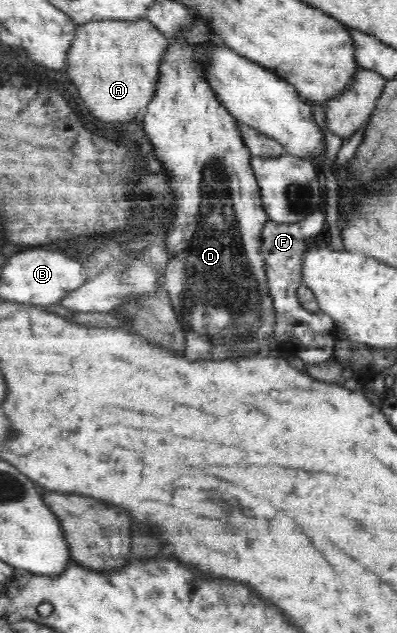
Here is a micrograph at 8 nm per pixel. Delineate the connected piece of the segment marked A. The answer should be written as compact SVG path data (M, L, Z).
M147 17L137 21L121 21L120 19L103 19L89 21L78 26L73 43L67 53L66 72L77 87L81 101L93 113L95 119L105 123L131 123L137 115L143 115L157 87L158 66L170 42Z

